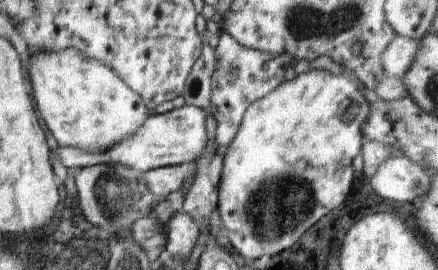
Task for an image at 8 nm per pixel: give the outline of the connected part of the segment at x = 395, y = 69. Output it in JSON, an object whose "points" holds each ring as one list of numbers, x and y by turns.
{"points":[[395,35,388,48,381,54,381,66,384,76,401,78,410,69,418,51,418,42,412,38]]}

